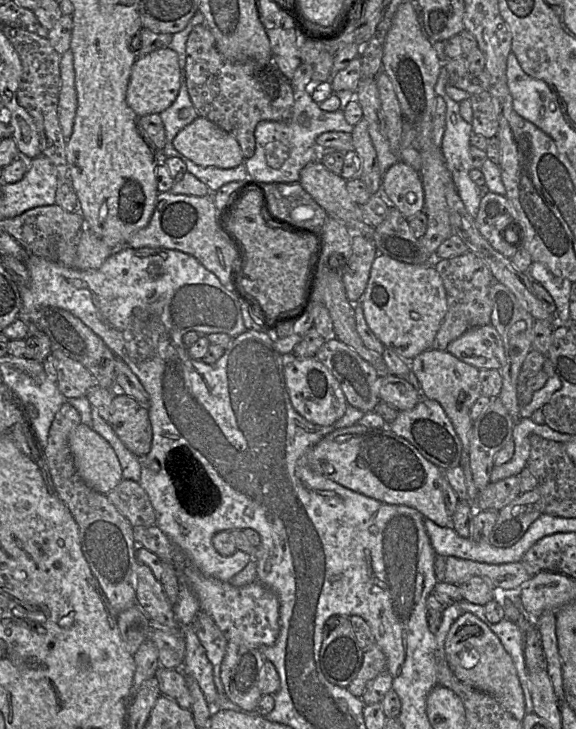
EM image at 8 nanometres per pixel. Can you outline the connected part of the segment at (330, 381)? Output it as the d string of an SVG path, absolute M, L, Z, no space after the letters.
M287 357L284 377L293 408L307 421L320 426L330 426L344 415L348 404L340 384L316 357Z

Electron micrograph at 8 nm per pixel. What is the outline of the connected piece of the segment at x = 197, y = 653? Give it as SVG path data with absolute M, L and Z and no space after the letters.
M192 626L180 627L185 639L185 656L181 670L185 676L193 677L197 681L207 704L213 706L219 694L213 682L212 665Z

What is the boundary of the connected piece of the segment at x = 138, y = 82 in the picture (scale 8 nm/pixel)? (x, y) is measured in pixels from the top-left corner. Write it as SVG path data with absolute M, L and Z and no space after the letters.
M171 48L157 49L139 56L132 67L126 93L128 106L139 116L160 114L176 99L180 89L180 67L177 53Z

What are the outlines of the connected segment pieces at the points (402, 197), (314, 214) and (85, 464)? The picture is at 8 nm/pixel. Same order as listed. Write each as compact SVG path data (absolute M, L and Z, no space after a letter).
M399 160L383 174L381 188L391 206L397 208L406 219L423 211L424 191L419 172L405 162Z
M299 181L262 183L262 185L269 208L275 216L320 234L328 215Z
M80 423L70 435L69 446L78 474L92 490L106 495L124 479L113 448L91 427Z

